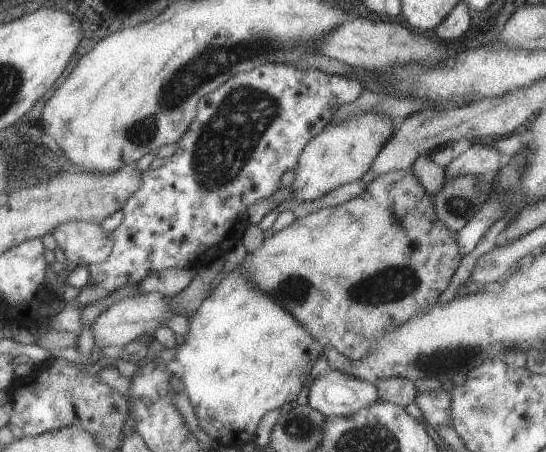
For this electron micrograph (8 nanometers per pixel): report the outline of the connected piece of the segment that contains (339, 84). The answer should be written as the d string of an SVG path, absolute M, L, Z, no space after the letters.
M263 64L253 68L248 72L232 75L224 81L215 91L200 97L196 107L196 114L183 135L177 140L177 149L167 158L167 161L157 169L146 169L142 171L142 181L139 189L130 195L129 199L121 207L124 218L118 227L112 231L114 241L112 243L111 253L108 258L100 264L88 265L87 271L89 279L87 283L80 289L74 300L83 307L95 301L101 301L104 297L113 293L115 289L124 285L135 285L143 281L148 275L157 274L161 270L169 268L177 269L201 269L205 264L212 262L219 257L224 257L235 244L239 242L242 233L249 225L246 217L247 207L260 199L271 197L277 189L283 187L279 182L279 177L283 175L287 169L294 169L298 164L298 157L303 146L318 134L334 117L334 113L343 104L352 102L357 99L364 87L360 81L339 76L336 74L327 74L314 68L297 69L286 65Z

